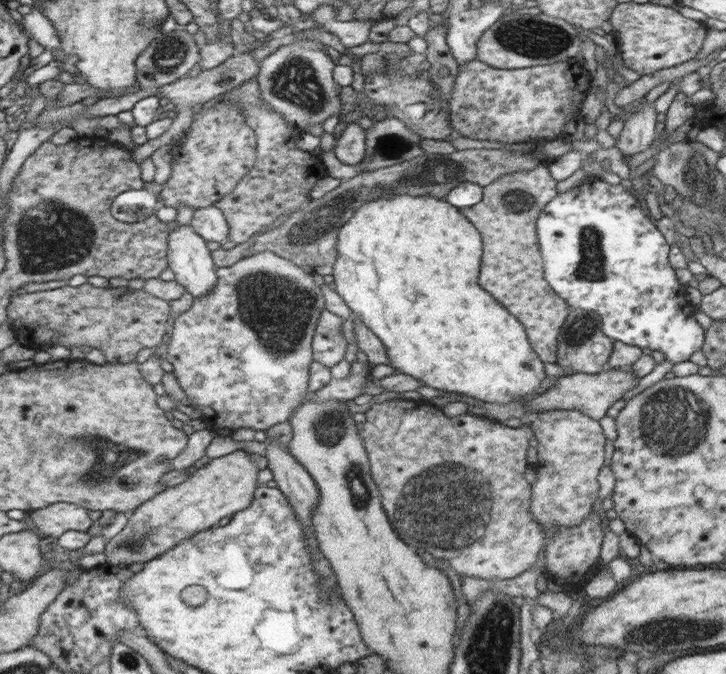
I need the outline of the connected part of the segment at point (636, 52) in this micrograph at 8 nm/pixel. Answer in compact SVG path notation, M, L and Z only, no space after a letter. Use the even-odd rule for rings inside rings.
M649 2L618 3L612 11L610 22L615 29L616 46L623 64L640 75L652 74L656 70L672 68L694 59L704 44L708 30L703 22L682 16L677 7Z

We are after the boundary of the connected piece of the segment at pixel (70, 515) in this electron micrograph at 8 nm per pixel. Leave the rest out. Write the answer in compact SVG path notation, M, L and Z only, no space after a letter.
M59 502L30 511L29 516L35 530L46 539L62 536L68 530L87 531L94 524L88 511L78 503Z

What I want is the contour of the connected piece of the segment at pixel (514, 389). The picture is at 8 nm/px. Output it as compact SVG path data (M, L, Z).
M406 192L386 193L376 199L366 201L354 211L354 215L338 229L337 242L335 243L337 257L333 264L331 275L334 277L336 292L342 296L344 302L358 316L364 324L384 344L388 354L388 364L396 372L408 374L424 383L424 386L456 392L483 400L483 402L498 402L508 404L511 401L523 402L540 391L540 385L546 378L544 363L536 352L532 350L528 336L522 324L506 312L488 292L478 286L478 272L480 272L480 258L482 258L482 238L478 230L472 226L461 214L461 210L448 204L444 198L438 199L432 195L408 195Z

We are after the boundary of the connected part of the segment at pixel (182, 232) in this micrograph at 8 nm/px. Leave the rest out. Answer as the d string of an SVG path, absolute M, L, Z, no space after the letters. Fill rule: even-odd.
M179 225L169 232L167 263L176 275L175 282L182 284L195 299L208 296L219 282L218 268L212 261L211 251L190 225Z

